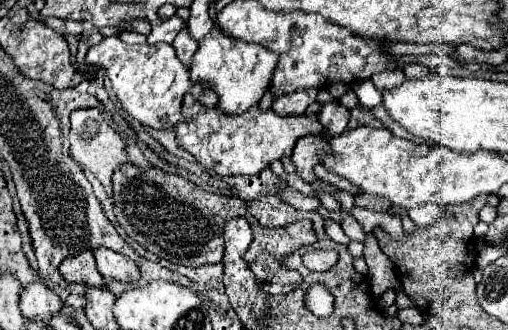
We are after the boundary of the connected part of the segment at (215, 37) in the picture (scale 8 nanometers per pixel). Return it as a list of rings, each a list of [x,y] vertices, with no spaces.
[[[214,20],[214,28],[210,30],[210,34],[204,40],[200,40],[200,48],[192,58],[190,78],[192,78],[192,82],[212,84],[220,98],[218,106],[224,112],[242,114],[244,110],[248,110],[250,106],[260,102],[262,94],[266,92],[266,88],[270,84],[276,62],[278,62],[276,52],[272,52],[260,44],[236,40],[234,36],[224,34]]]

